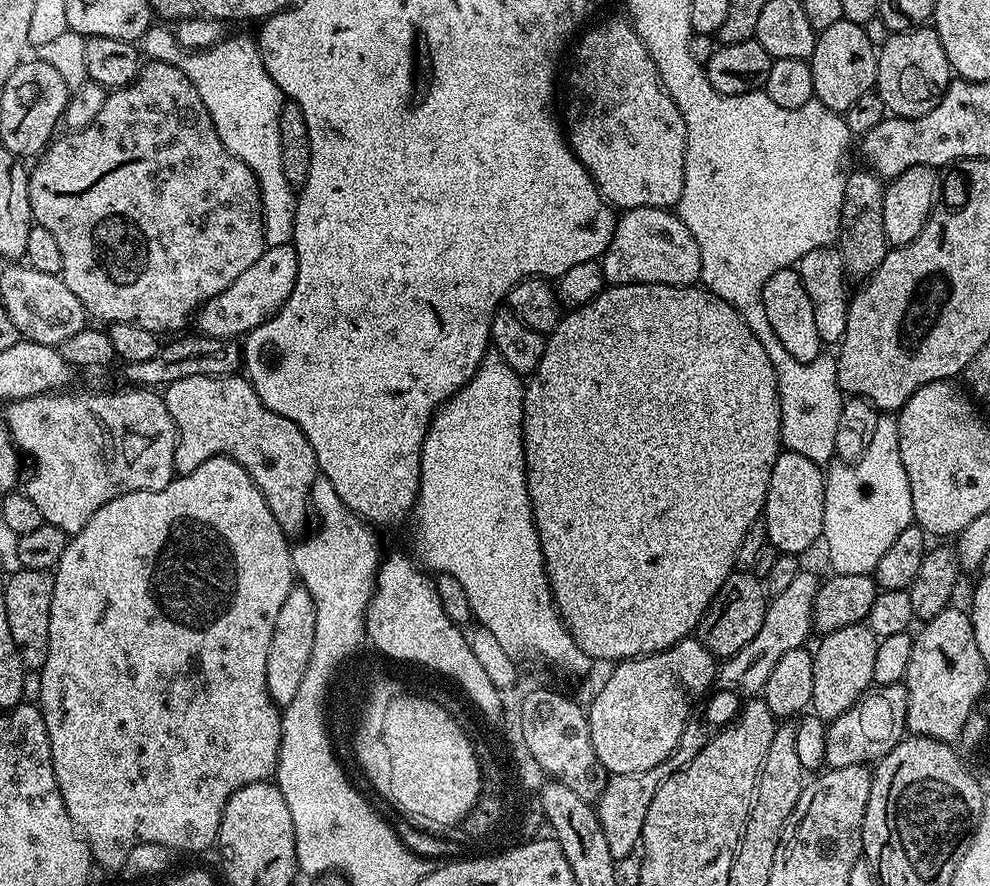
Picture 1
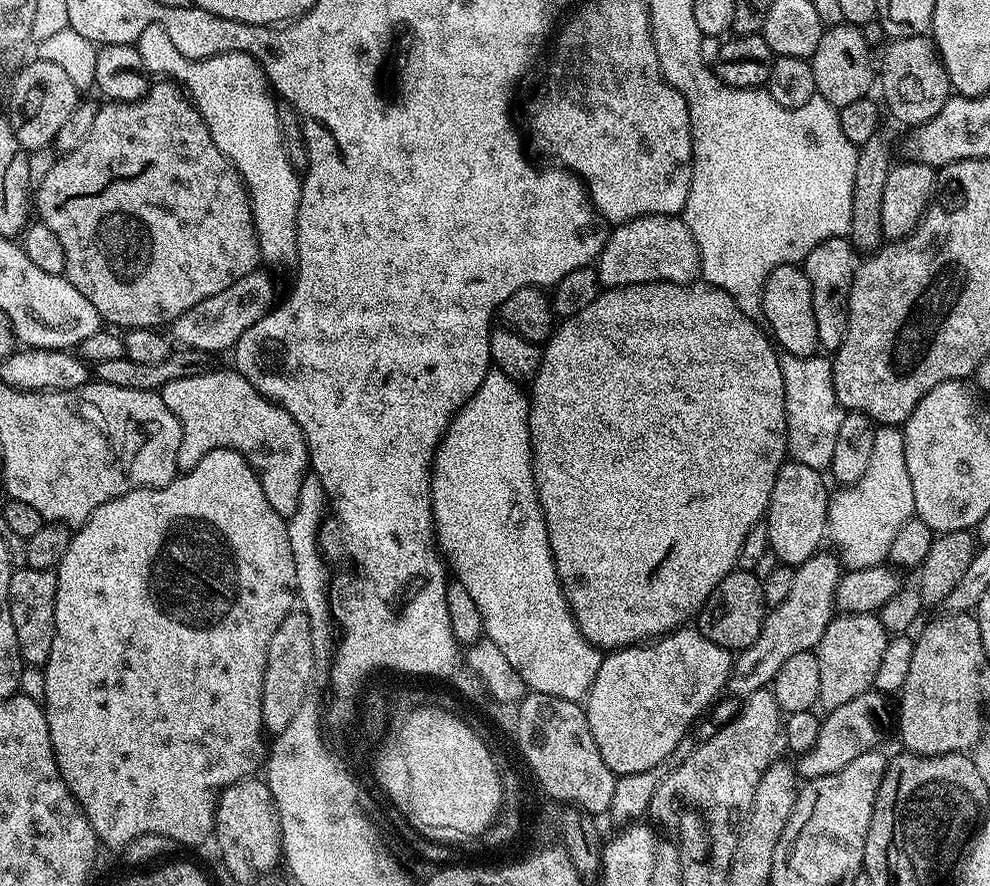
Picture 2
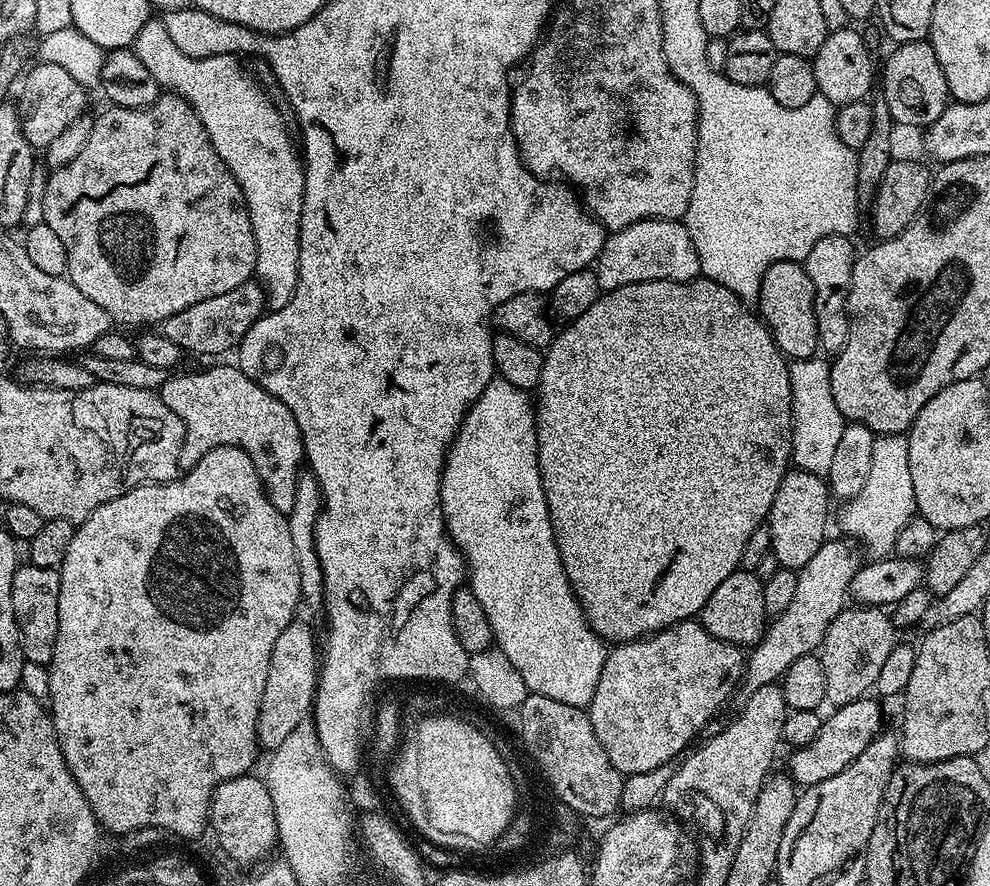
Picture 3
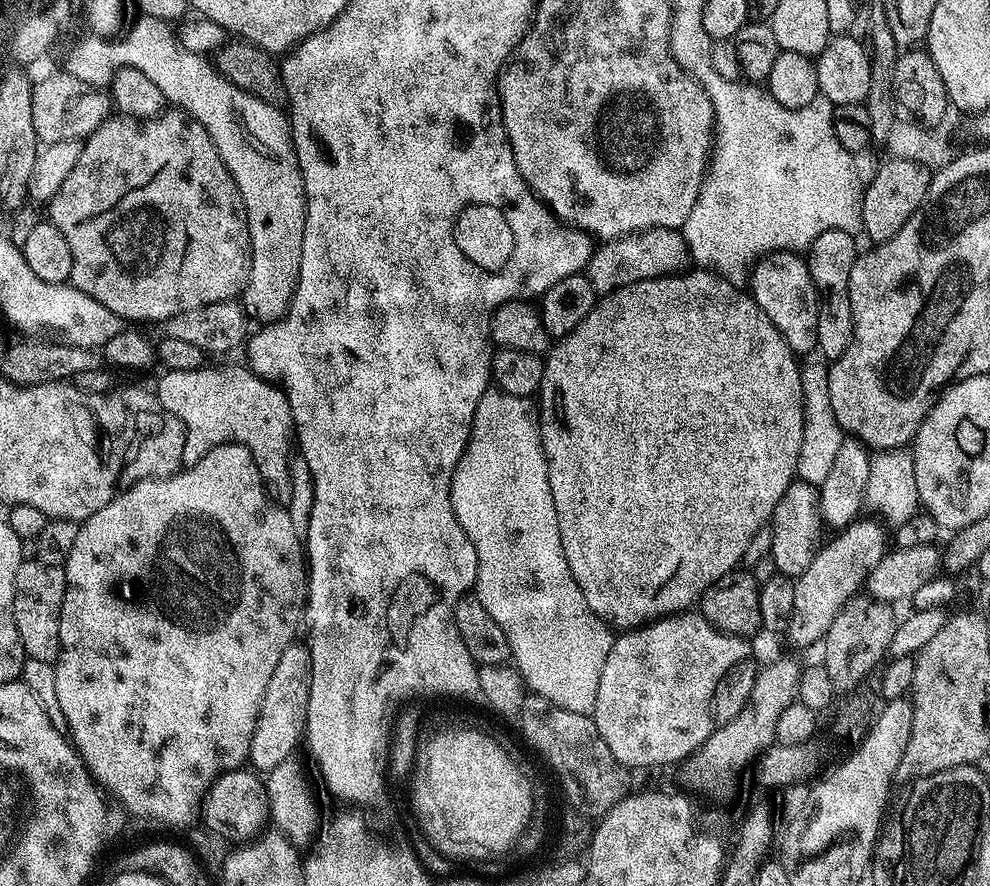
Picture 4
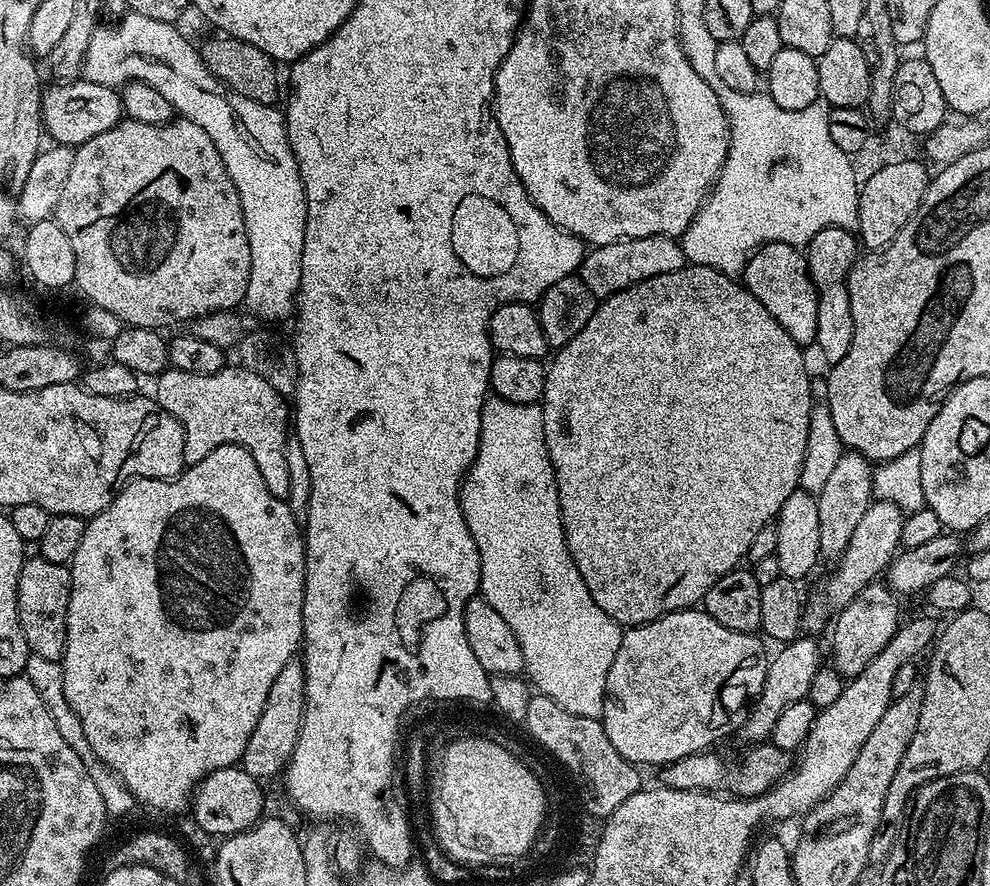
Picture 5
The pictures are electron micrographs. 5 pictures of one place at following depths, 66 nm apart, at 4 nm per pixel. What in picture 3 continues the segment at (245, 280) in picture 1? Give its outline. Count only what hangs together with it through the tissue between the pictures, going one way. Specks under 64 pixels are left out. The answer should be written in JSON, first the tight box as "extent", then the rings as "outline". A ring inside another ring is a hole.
{"extent":[158,279,265,356],"outline":[[[251,279],[242,286],[234,286],[234,290],[226,290],[226,294],[218,294],[218,298],[206,298],[202,302],[194,302],[194,306],[186,306],[186,310],[178,314],[170,314],[170,318],[160,321],[158,331],[170,338],[170,342],[180,345],[185,353],[216,356],[231,348],[233,351],[250,326],[265,312],[264,289],[255,279]]]}

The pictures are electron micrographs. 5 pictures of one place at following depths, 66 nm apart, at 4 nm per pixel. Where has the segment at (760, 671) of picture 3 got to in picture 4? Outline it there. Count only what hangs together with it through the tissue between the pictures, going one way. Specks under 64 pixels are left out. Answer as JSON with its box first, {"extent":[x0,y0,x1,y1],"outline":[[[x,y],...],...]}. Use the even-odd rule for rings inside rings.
{"extent":[786,518,886,647],"outline":[[[857,518],[848,527],[839,529],[836,537],[817,551],[814,562],[810,562],[810,566],[806,566],[806,570],[795,577],[794,614],[786,633],[786,639],[794,647],[819,645],[830,630],[830,622],[834,622],[845,602],[865,587],[868,575],[884,557],[886,545],[883,530],[875,524],[875,519],[864,519]]]}

